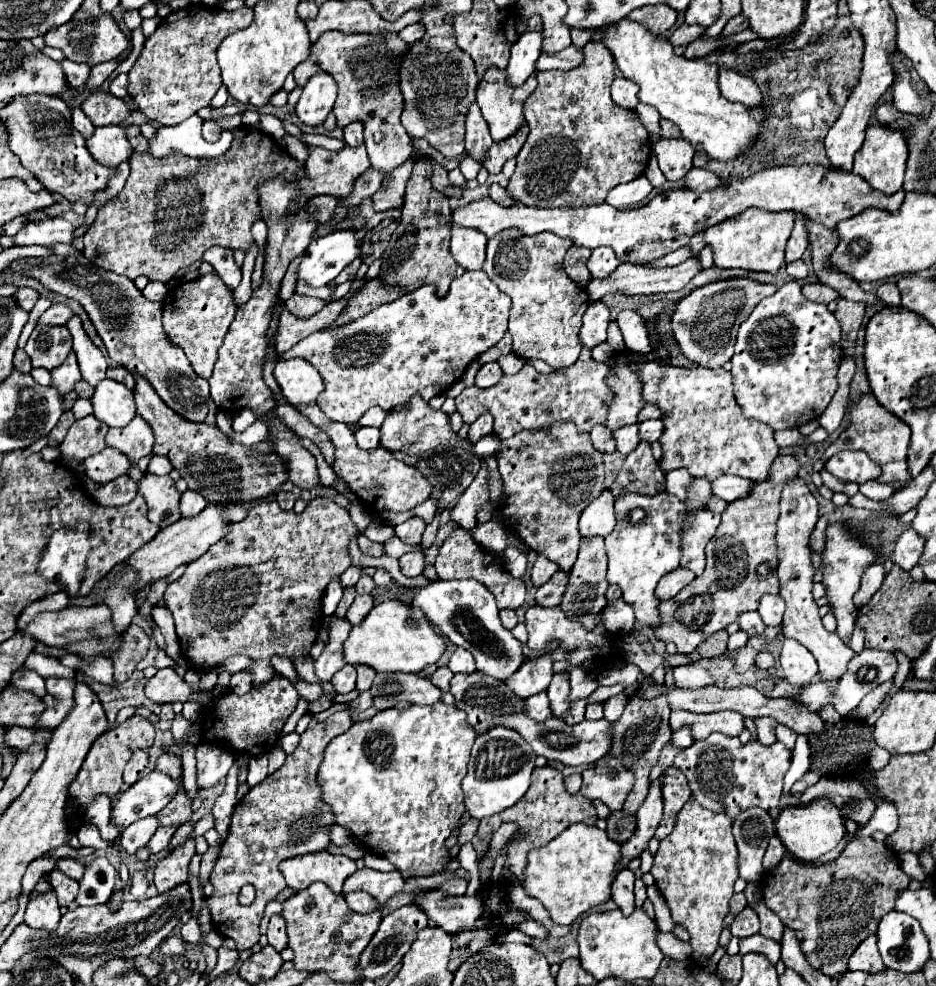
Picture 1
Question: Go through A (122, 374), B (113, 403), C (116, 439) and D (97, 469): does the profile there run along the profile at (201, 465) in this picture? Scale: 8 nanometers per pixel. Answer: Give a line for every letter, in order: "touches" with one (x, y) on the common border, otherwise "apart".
A: touches (135, 381)
B: touches (134, 401)
C: touches (151, 428)
D: apart

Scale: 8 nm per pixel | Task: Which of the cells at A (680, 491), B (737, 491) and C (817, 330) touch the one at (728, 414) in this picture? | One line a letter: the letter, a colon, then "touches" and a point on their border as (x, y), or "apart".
A: touches (685, 468)
B: touches (733, 475)
C: touches (742, 408)

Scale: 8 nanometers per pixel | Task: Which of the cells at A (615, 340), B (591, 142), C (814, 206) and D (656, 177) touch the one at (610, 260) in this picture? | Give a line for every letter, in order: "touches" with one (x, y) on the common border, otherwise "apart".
A: apart
B: apart
C: touches (611, 248)
D: apart

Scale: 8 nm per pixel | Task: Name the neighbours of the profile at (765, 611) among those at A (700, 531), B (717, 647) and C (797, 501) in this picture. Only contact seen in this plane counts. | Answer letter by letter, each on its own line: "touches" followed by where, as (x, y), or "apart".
A: apart
B: apart
C: touches (784, 607)

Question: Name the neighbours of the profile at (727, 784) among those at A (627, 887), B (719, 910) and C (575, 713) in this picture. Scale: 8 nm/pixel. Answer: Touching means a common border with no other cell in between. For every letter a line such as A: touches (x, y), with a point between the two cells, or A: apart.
A: apart
B: touches (710, 808)
C: apart

